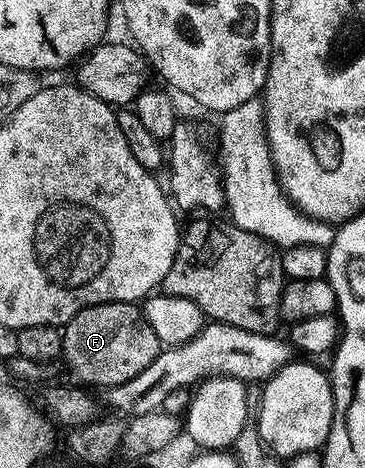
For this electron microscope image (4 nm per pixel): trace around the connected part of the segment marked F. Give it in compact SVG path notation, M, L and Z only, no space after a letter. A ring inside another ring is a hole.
M109 301L99 305L90 305L87 309L81 309L73 319L66 322L62 329L62 357L66 365L87 386L102 385L109 387L119 385L144 371L152 359L160 351L160 342L156 331L146 321L146 314L133 301Z

